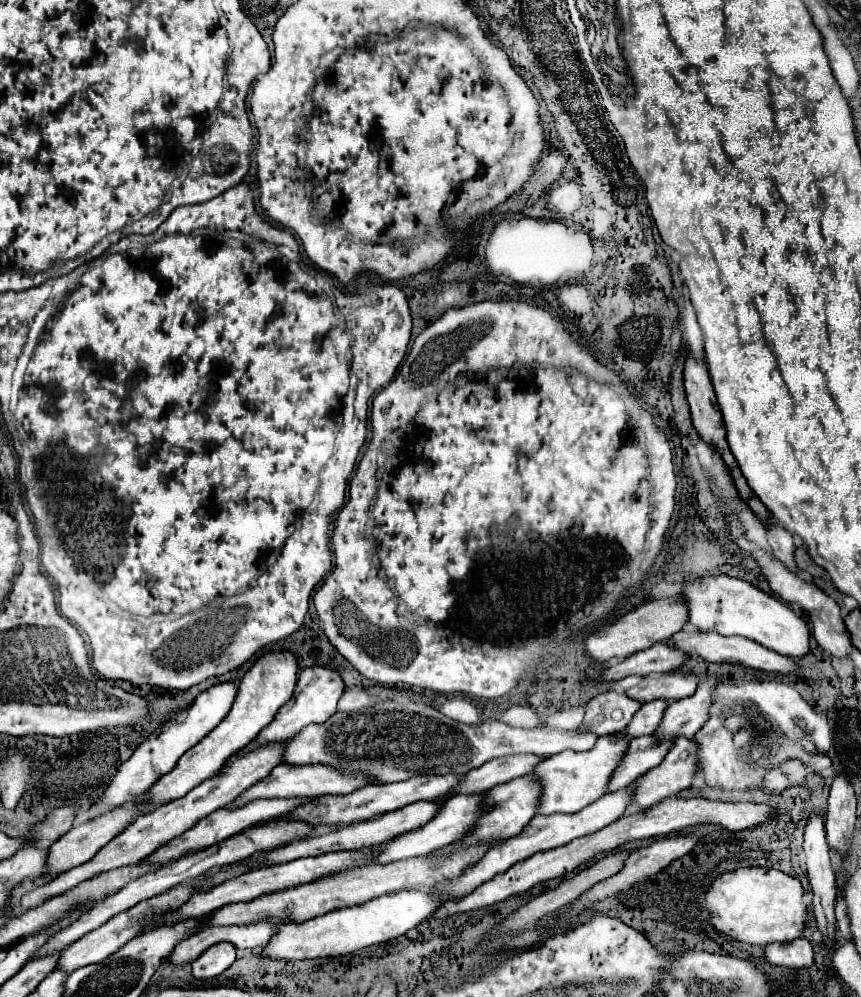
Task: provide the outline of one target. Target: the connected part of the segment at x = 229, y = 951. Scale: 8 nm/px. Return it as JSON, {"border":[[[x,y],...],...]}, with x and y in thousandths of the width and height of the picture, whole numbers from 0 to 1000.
{"border":[[[253,946],[239,952],[228,964],[223,964],[223,978],[228,982],[246,982],[260,976],[274,962],[274,952],[267,946]]]}

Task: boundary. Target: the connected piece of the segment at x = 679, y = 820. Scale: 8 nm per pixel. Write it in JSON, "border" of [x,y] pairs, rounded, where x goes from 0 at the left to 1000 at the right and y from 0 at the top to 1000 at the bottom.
{"border":[[[771,801],[764,807],[743,813],[739,817],[732,819],[720,819],[718,823],[704,827],[702,831],[683,838],[683,840],[671,840],[653,850],[639,852],[639,854],[630,854],[618,858],[616,862],[595,868],[590,874],[571,880],[569,884],[560,886],[557,890],[553,890],[548,896],[544,896],[537,902],[525,902],[518,904],[513,910],[506,912],[506,916],[502,918],[502,922],[516,922],[530,916],[539,916],[539,914],[551,914],[551,912],[560,912],[567,908],[574,908],[578,904],[585,904],[595,898],[604,898],[613,892],[618,892],[623,886],[636,884],[636,882],[646,882],[646,880],[655,880],[657,876],[664,876],[669,870],[683,866],[685,862],[690,862],[697,856],[708,856],[713,852],[718,852],[720,848],[736,844],[736,842],[753,842],[753,840],[774,840],[778,836],[787,836],[792,831],[799,829],[808,829],[808,827],[818,827],[818,825],[829,825],[829,827],[839,827],[848,834],[864,834],[864,831],[873,831],[878,827],[890,825],[892,821],[899,819],[899,811],[890,805],[839,805],[839,803],[822,803],[822,801]]]}

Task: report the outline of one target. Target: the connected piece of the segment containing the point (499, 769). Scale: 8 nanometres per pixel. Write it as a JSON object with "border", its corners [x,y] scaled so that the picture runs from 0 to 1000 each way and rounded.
{"border":[[[611,757],[578,759],[578,761],[560,767],[560,771],[551,771],[551,773],[541,775],[537,779],[537,783],[523,793],[520,799],[551,797],[551,795],[569,793],[571,789],[576,789],[581,785],[590,785],[599,779],[609,779],[625,765],[627,765],[625,759],[611,759]]]}

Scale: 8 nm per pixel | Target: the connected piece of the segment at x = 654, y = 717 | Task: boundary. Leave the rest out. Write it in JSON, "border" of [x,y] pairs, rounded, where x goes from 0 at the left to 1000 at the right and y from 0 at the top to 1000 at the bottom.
{"border":[[[755,703],[755,707],[746,707],[736,715],[736,719],[727,727],[727,731],[722,731],[718,735],[722,739],[727,739],[727,743],[739,741],[739,739],[746,739],[746,737],[757,737],[764,731],[764,727],[767,727],[769,715],[771,715],[774,709],[776,709],[774,703]]]}

